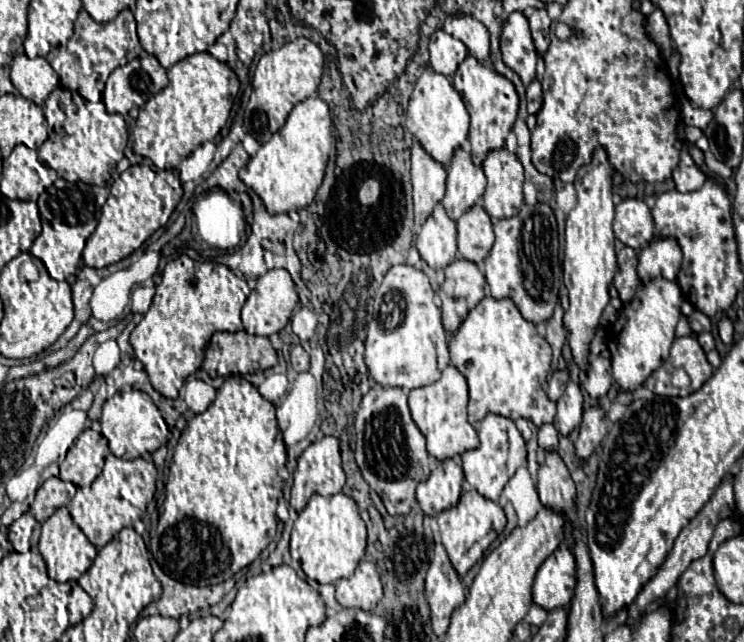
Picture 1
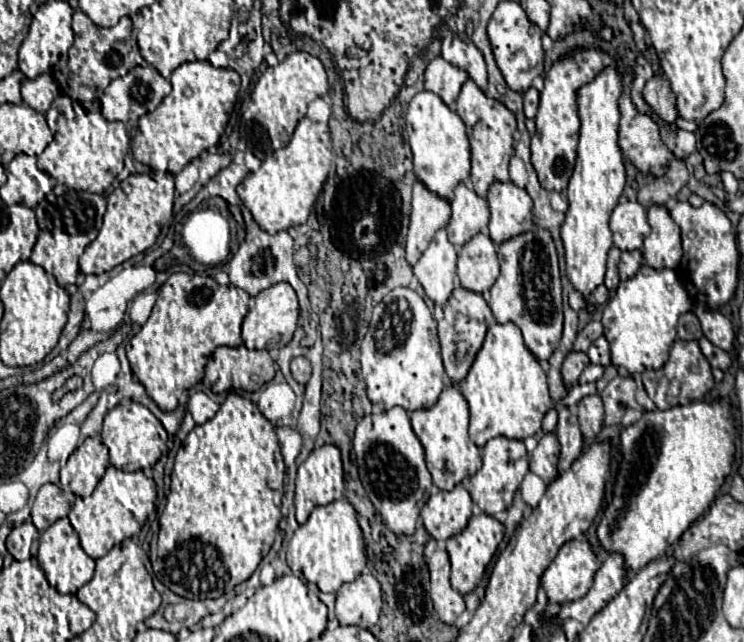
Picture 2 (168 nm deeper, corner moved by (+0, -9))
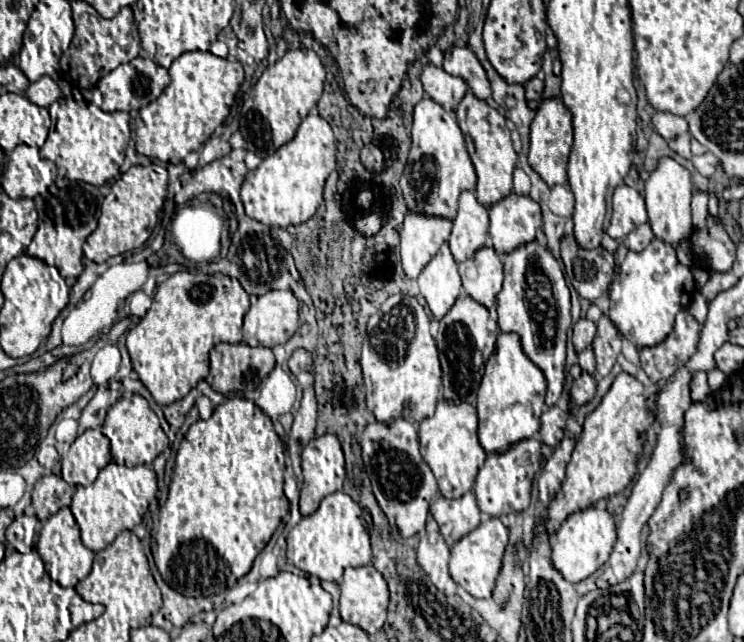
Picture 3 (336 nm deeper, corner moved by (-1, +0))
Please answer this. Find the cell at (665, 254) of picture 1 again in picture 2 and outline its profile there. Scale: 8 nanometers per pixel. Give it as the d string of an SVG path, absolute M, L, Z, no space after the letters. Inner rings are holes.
M651 204L647 208L651 234L643 242L643 258L655 268L675 268L683 256L681 230L667 206Z

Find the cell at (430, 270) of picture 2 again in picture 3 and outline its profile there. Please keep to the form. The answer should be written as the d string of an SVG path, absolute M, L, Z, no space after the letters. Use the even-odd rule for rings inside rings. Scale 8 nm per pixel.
M444 243L440 247L440 253L436 253L436 257L432 257L432 261L422 269L418 285L432 315L436 319L442 319L458 299L462 287L458 265L448 243Z

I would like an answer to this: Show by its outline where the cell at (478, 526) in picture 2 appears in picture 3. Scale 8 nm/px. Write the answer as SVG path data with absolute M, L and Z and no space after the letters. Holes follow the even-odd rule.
M484 517L482 523L456 541L450 549L450 575L452 579L464 587L472 597L490 597L494 589L496 575L502 567L502 555L508 543L508 529L498 517Z

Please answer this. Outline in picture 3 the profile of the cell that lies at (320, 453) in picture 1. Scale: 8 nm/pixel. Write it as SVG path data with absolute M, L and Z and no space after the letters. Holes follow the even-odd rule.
M328 433L312 439L302 451L302 471L304 471L304 483L300 489L300 513L310 515L326 495L342 491L346 471L344 471L344 455L338 437Z

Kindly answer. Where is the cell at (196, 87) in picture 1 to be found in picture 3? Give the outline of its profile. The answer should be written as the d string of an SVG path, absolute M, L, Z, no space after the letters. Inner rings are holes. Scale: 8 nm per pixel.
M190 51L182 53L168 71L170 85L154 103L140 109L144 127L135 129L134 141L138 153L176 165L190 151L198 151L214 129L224 123L240 83L244 81L244 69L236 59L222 59L204 51Z

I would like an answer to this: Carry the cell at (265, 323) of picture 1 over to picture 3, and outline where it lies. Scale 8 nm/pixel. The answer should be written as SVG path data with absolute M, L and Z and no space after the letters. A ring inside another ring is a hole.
M290 289L268 291L246 313L242 342L274 347L286 343L298 329L298 301Z

